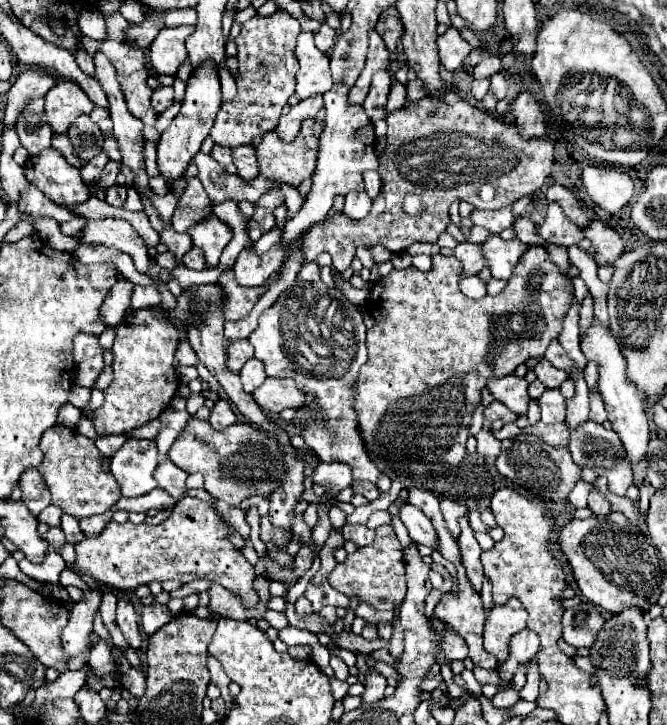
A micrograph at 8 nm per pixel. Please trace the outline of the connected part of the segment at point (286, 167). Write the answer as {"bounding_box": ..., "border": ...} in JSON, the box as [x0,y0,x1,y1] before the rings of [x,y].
{"bounding_box":[256,119,324,187],"border":[[[304,119],[300,125],[300,133],[296,135],[296,139],[292,143],[286,143],[280,139],[280,135],[276,131],[268,131],[264,133],[260,145],[256,147],[256,157],[258,157],[258,167],[260,167],[260,175],[264,175],[266,179],[276,179],[276,183],[286,183],[292,187],[298,187],[304,179],[308,179],[316,167],[316,147],[318,147],[318,137],[320,131],[324,129],[324,125],[316,119]]]}

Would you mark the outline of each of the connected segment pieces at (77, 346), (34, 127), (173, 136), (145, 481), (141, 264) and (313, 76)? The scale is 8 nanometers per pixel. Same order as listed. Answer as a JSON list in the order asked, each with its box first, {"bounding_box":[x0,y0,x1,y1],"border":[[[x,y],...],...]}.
[{"bounding_box":[74,333,104,387],"border":[[[78,333],[74,337],[74,361],[76,361],[76,375],[74,385],[80,387],[94,387],[94,381],[98,373],[104,369],[102,363],[102,347],[98,343],[98,337],[92,333]]]},{"bounding_box":[14,99,52,157],"border":[[[36,99],[28,103],[28,107],[14,125],[20,143],[22,147],[28,149],[30,157],[36,157],[52,147],[52,129],[48,127],[46,121],[40,121],[42,113],[44,113],[44,99]]]},{"bounding_box":[158,59,222,181],"border":[[[210,59],[200,63],[194,69],[192,77],[186,83],[186,97],[182,101],[180,113],[174,117],[170,127],[162,133],[162,139],[158,143],[158,169],[170,181],[178,179],[184,173],[184,169],[192,161],[192,155],[196,155],[200,151],[202,141],[208,137],[208,133],[212,129],[216,111],[220,109],[220,103],[222,103],[222,89],[220,89],[220,79],[218,79],[216,69],[218,69],[216,63]]]},{"bounding_box":[110,439,158,497],"border":[[[128,439],[120,451],[114,453],[110,471],[116,477],[124,497],[142,497],[158,487],[152,477],[158,465],[158,449],[148,439]]]},{"bounding_box":[80,219,148,273],"border":[[[90,219],[80,231],[80,241],[86,245],[104,245],[128,253],[140,273],[148,271],[148,247],[128,221],[120,219]]]},{"bounding_box":[296,31,332,99],"border":[[[302,31],[298,35],[296,57],[300,69],[296,73],[296,93],[300,99],[308,99],[316,93],[326,93],[332,87],[328,55],[316,49],[314,33]]]}]

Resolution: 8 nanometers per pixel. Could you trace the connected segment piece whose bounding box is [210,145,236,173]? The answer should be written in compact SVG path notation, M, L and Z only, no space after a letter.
M214 145L212 153L210 153L226 171L230 173L236 173L236 167L232 163L232 149L230 147L222 147L222 145Z

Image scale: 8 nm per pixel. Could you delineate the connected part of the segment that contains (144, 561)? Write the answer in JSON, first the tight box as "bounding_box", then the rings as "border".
{"bounding_box":[66,497,260,609],"border":[[[184,497],[176,503],[172,515],[160,525],[134,525],[130,521],[120,525],[110,521],[100,535],[84,537],[74,545],[76,561],[68,563],[66,569],[78,575],[86,573],[100,585],[118,591],[132,591],[138,585],[148,585],[152,581],[174,579],[190,583],[194,579],[208,579],[226,587],[232,595],[240,597],[246,609],[252,609],[260,603],[254,589],[256,573],[246,557],[228,541],[228,531],[230,527],[216,515],[212,503]]]}

